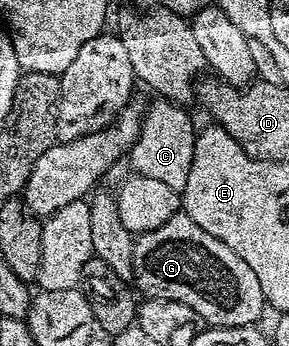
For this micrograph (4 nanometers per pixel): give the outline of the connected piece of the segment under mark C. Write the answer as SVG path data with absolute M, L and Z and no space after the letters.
M162 97L154 101L155 103L144 112L138 141L128 152L127 162L129 161L130 170L134 174L164 181L169 188L180 192L192 169L197 127L194 127L180 104L171 103Z

